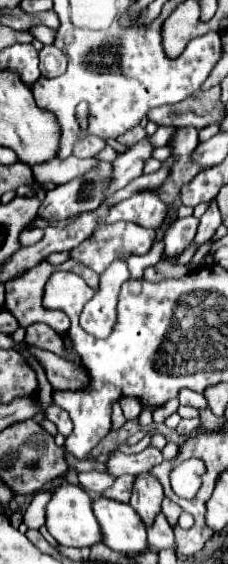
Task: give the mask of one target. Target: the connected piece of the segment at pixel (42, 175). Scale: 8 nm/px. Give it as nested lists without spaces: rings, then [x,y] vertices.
[[[74,156],[66,158],[66,160],[58,160],[52,158],[50,162],[42,162],[40,166],[30,166],[34,170],[34,180],[40,184],[46,182],[54,182],[54,184],[64,184],[80,174],[84,174],[84,170],[88,172],[92,166],[96,166],[98,160],[88,158],[88,160],[78,160]]]

